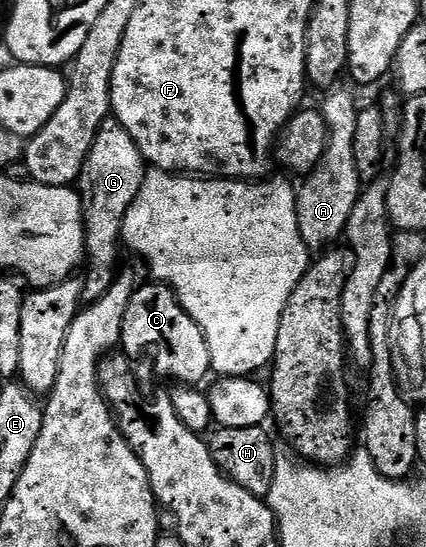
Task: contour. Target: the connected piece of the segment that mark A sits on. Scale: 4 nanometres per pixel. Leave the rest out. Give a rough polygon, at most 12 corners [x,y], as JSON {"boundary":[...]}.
{"boundary":[[351,94],[321,104],[323,159],[297,195],[299,231],[321,251],[340,242],[363,182]]}

